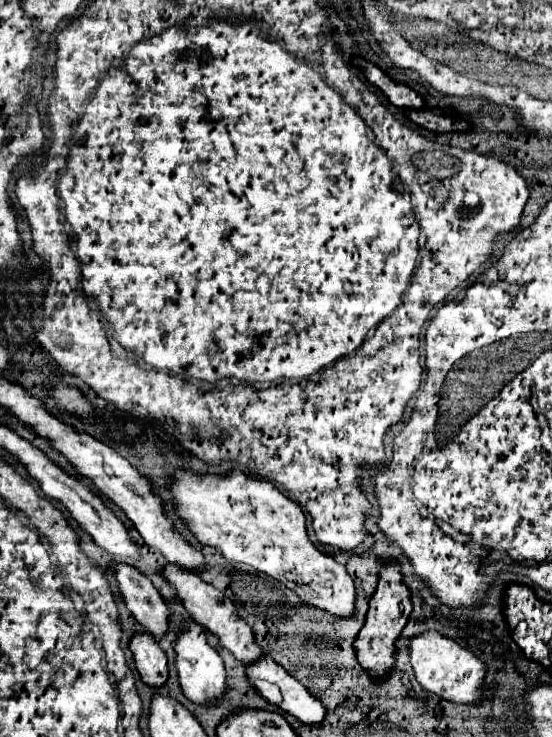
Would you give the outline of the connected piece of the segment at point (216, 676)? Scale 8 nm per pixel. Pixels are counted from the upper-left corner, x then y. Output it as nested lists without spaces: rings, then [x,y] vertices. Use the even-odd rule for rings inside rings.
[[[192,620],[186,622],[186,626],[178,632],[172,648],[176,652],[176,670],[178,670],[180,686],[186,694],[186,698],[196,704],[214,702],[226,688],[226,682],[224,682],[226,672],[224,672],[224,662],[222,662],[220,654],[206,642],[206,634],[204,634],[202,626],[198,626]]]

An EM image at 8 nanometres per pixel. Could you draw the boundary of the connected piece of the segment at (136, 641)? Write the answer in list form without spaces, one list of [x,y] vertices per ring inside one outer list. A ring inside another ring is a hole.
[[[134,632],[128,642],[128,648],[134,654],[136,670],[140,672],[142,682],[154,688],[162,686],[168,678],[168,660],[166,654],[160,650],[156,638],[148,632]]]

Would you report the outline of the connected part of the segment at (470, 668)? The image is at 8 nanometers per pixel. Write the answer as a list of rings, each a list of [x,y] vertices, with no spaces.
[[[428,630],[424,634],[408,638],[408,656],[414,668],[416,680],[432,694],[460,702],[460,704],[476,704],[482,698],[480,686],[486,674],[484,664],[466,648],[456,644],[452,638],[442,636],[436,630]]]

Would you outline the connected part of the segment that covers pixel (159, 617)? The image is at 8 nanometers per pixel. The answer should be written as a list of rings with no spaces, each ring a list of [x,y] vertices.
[[[114,562],[110,570],[114,572],[126,608],[150,634],[160,638],[164,634],[164,624],[168,628],[168,614],[170,614],[160,592],[142,572],[138,572],[130,564]]]

